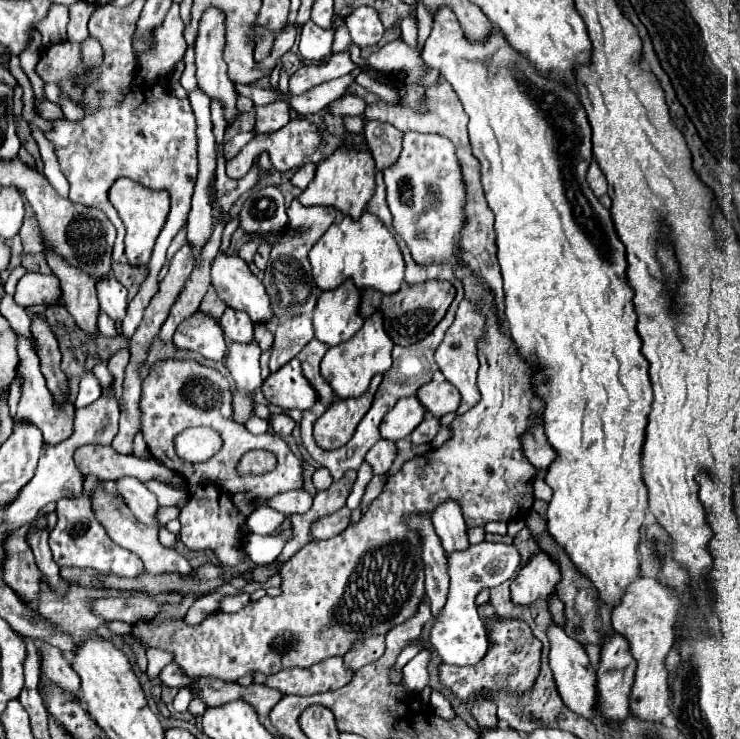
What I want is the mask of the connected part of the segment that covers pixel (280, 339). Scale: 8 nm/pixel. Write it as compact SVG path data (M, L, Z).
M294 316L280 320L274 332L274 346L270 354L270 372L280 370L286 362L298 356L298 352L314 338L312 320L306 316Z

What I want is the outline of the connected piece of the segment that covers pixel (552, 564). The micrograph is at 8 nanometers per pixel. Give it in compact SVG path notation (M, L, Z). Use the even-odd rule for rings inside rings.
M544 550L534 552L526 566L520 568L514 582L510 584L512 602L530 604L540 596L550 596L554 592L554 586L558 584L558 578L560 578L558 562L550 558L550 554L544 554Z

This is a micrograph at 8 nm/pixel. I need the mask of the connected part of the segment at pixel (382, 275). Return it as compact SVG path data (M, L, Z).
M364 212L358 220L344 216L340 222L334 222L310 250L310 264L320 290L338 288L346 278L352 278L360 290L376 288L382 294L394 294L404 282L404 260L396 238L384 222L370 212Z

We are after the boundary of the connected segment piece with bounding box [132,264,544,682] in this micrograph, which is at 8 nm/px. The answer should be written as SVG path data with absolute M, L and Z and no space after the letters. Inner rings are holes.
M456 264L454 274L464 282L466 300L472 302L476 310L486 318L484 334L478 342L478 388L482 400L478 402L478 406L474 406L474 410L468 410L466 414L454 418L454 422L450 424L452 436L444 442L444 446L406 462L402 470L386 482L380 496L370 504L368 512L356 526L348 526L344 532L328 540L312 540L306 548L298 550L280 570L280 598L264 596L258 602L250 602L236 614L210 614L196 626L186 624L184 618L166 618L160 624L154 624L154 620L138 620L132 624L132 634L144 646L160 648L164 652L174 654L174 662L192 682L198 682L202 678L236 682L244 674L276 674L282 668L294 666L306 668L334 654L344 656L352 648L352 642L356 638L386 634L392 626L410 618L410 614L414 614L418 602L424 596L424 574L418 550L420 542L418 538L414 538L414 534L406 530L406 526L402 526L402 514L410 514L414 510L432 512L434 506L438 506L438 502L444 502L446 498L454 498L456 502L460 502L468 526L484 526L490 520L510 522L530 512L534 502L532 482L536 468L526 462L520 436L526 434L534 424L544 422L542 402L536 406L536 410L532 406L534 398L538 398L534 390L536 366L518 352L512 338L504 332L494 308L494 294L482 282L482 278L468 264Z

